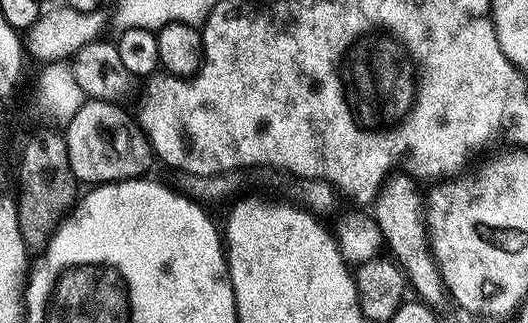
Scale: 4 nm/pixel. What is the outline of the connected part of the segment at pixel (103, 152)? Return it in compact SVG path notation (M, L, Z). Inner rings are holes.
M86 99L74 116L68 119L64 127L66 144L68 145L68 161L74 178L82 185L97 185L100 183L118 183L121 179L137 179L145 176L152 163L150 143L135 118L130 116L117 102L109 99Z

